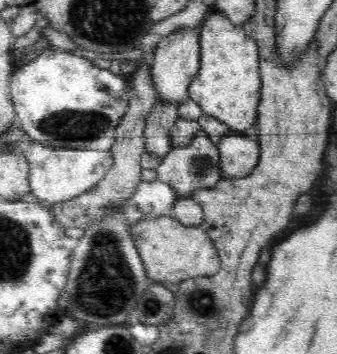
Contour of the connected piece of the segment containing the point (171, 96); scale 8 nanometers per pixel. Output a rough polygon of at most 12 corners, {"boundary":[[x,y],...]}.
{"boundary":[[199,28],[158,40],[151,82],[160,103],[179,105],[200,63]]}

